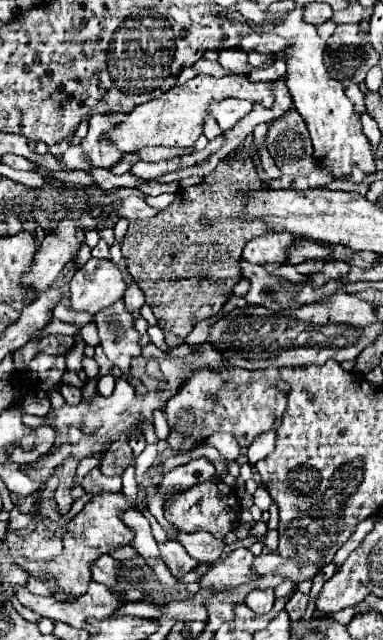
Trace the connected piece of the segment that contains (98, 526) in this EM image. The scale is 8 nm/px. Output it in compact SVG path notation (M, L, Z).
M100 493L94 497L94 501L87 503L84 508L67 524L64 535L64 555L54 557L52 561L28 561L24 557L16 559L16 565L26 569L30 575L42 579L46 573L56 577L54 593L64 595L66 599L80 597L86 593L88 583L92 581L90 565L100 555L108 555L124 545L130 545L132 531L122 523L120 513L132 509L132 505L126 501L124 493Z

